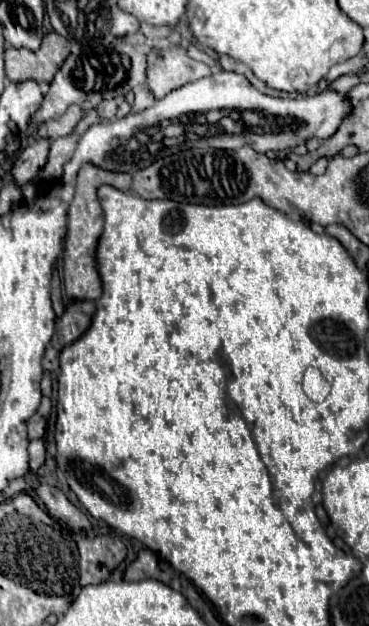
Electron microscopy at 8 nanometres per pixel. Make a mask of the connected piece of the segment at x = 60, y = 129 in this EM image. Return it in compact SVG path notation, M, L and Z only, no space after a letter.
M70 105L70 109L56 121L48 121L42 125L42 135L48 139L58 139L58 137L66 137L74 131L76 123L82 119L84 111L78 105Z

